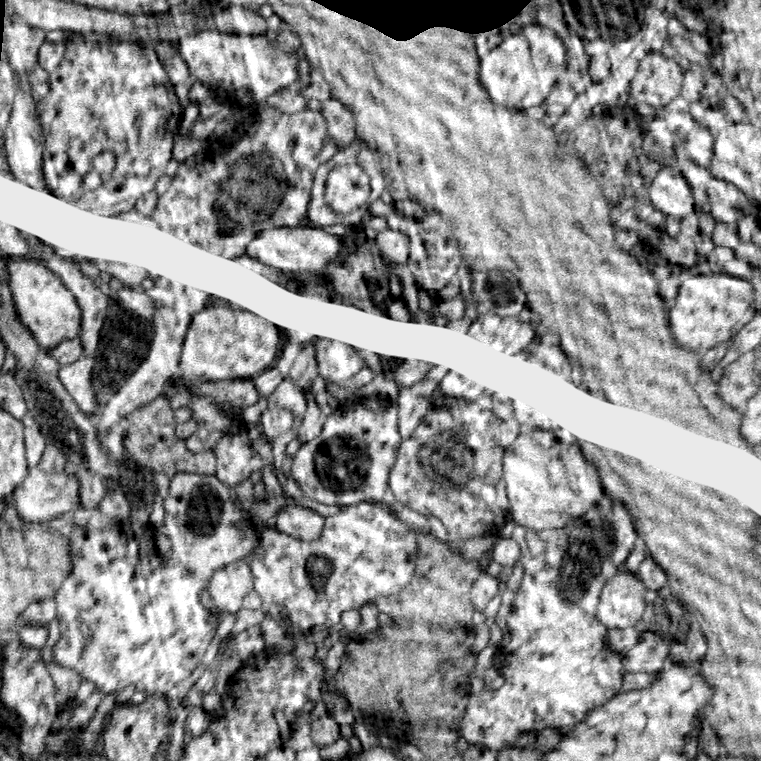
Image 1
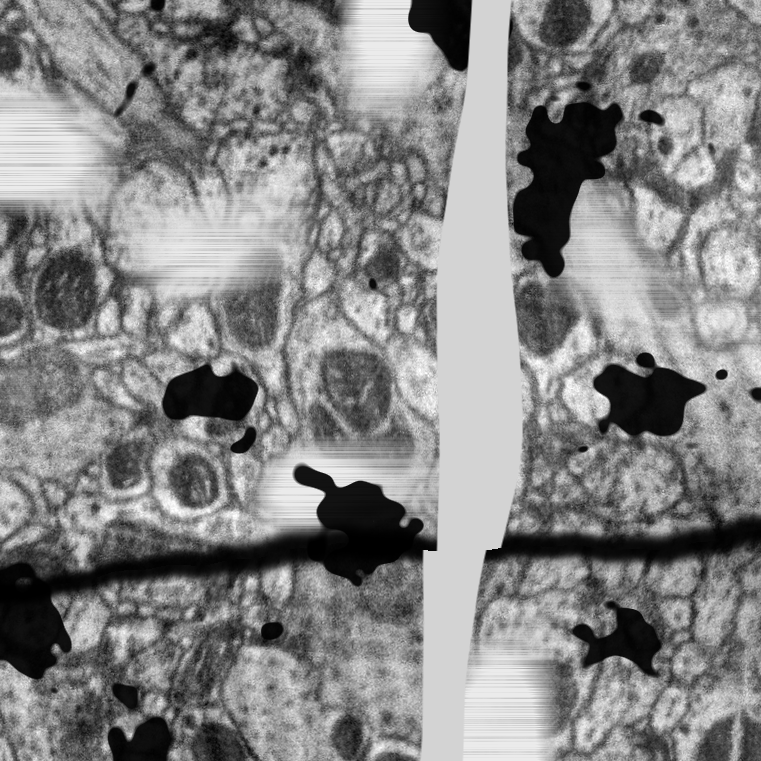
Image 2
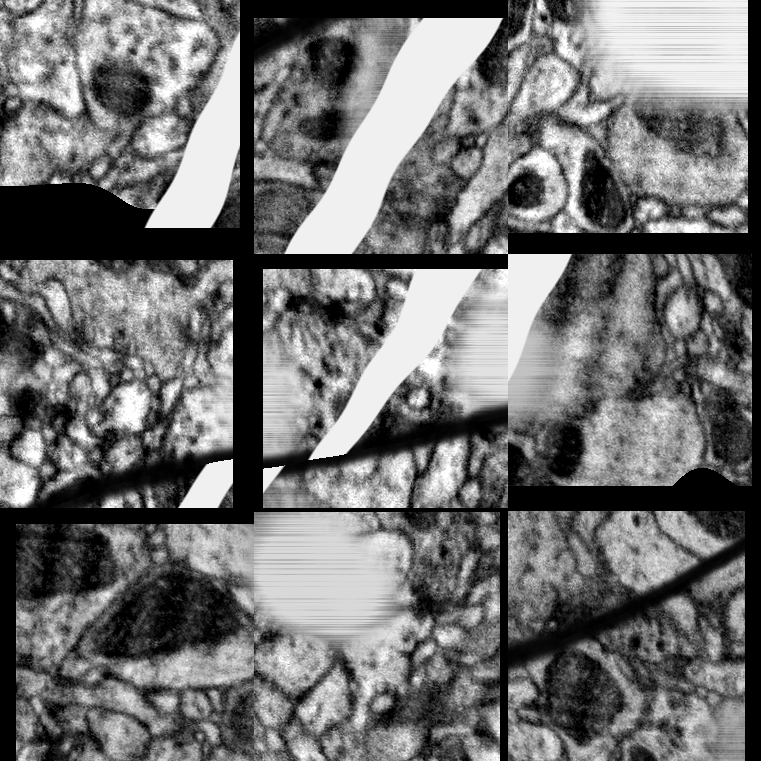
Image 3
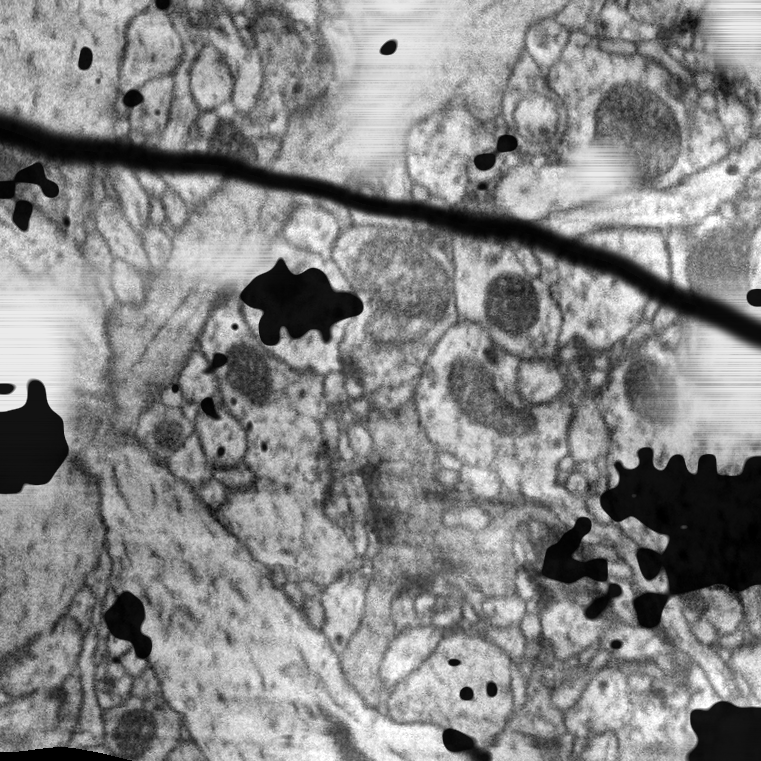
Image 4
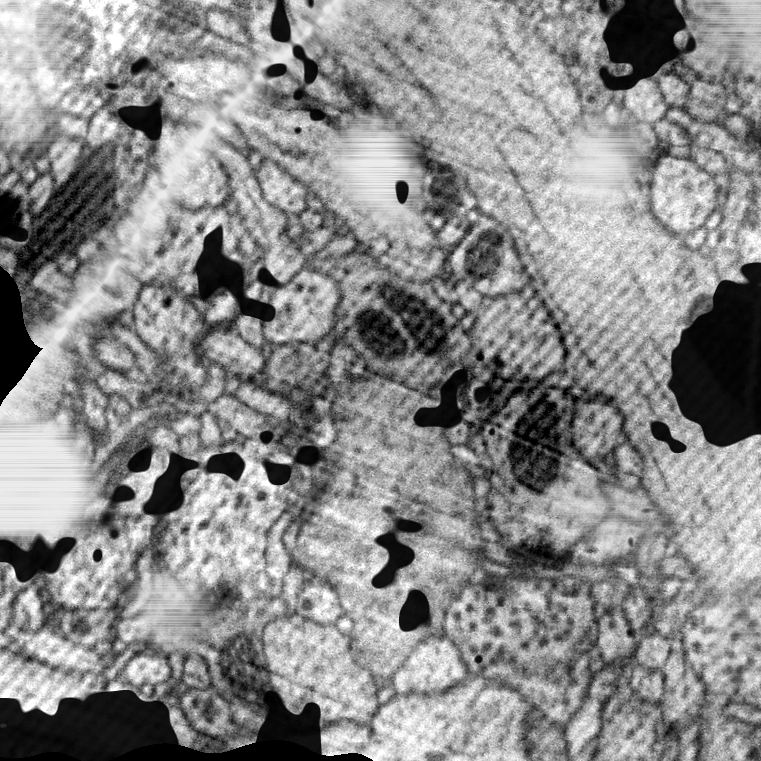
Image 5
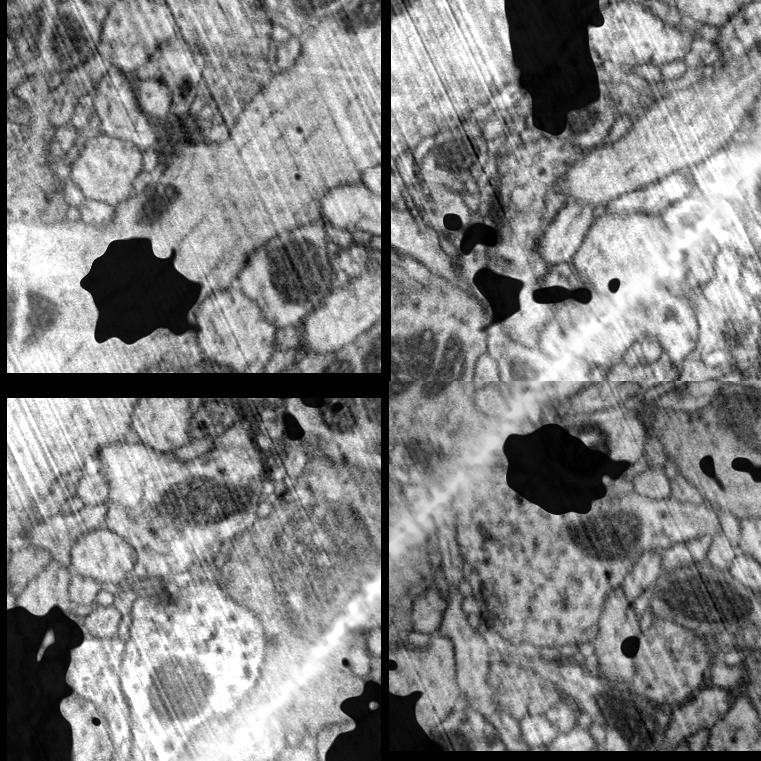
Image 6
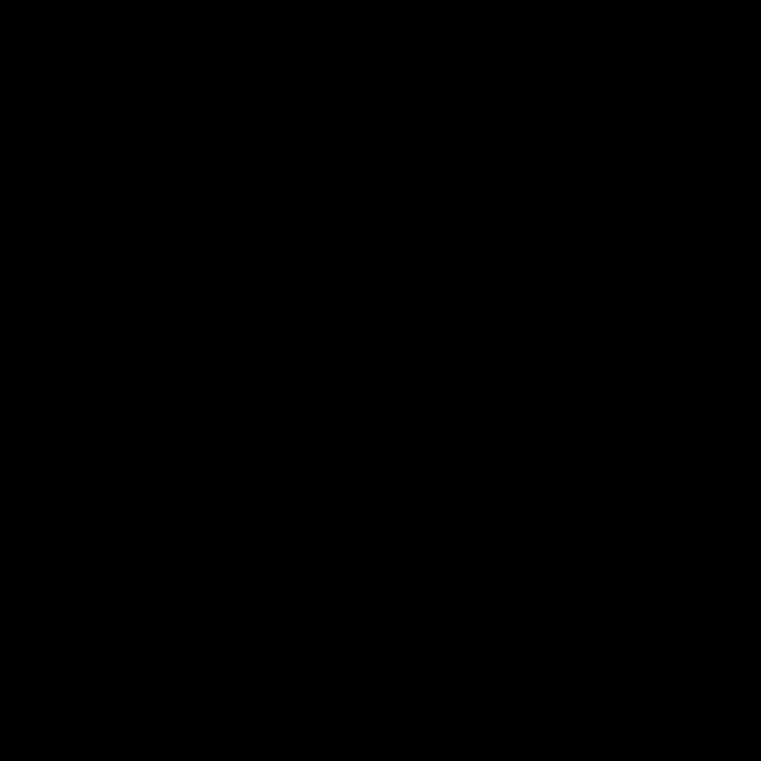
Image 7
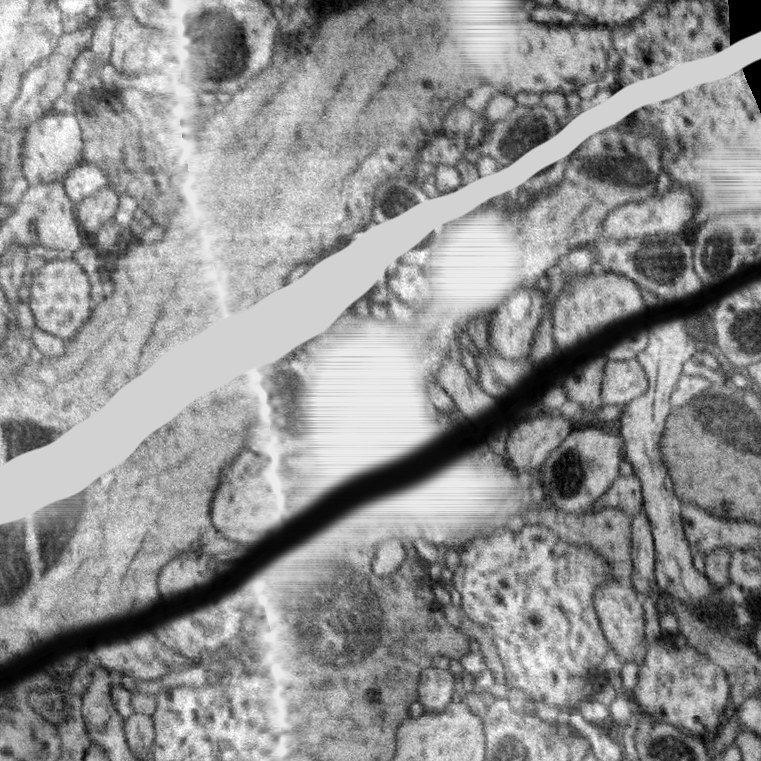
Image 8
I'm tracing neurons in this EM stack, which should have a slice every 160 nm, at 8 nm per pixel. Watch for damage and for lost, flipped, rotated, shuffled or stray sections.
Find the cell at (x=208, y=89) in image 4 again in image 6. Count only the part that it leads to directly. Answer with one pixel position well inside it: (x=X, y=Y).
(x=158, y=98)

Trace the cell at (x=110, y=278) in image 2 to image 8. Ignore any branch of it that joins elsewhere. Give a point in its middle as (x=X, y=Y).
(x=645, y=420)

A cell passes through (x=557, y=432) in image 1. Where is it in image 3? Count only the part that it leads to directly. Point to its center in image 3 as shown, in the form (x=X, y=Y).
(x=633, y=544)

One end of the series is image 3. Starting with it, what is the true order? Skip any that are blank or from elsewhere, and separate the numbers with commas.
3, 2, 6, 8, 5, 1, 4

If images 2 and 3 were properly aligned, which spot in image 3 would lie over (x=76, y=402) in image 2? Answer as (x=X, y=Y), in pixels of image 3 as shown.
(x=654, y=130)

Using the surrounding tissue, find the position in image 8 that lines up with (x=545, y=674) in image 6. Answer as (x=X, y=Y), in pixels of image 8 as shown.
(x=572, y=726)

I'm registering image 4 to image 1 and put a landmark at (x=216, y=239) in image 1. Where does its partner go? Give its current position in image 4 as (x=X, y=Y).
(x=659, y=186)

